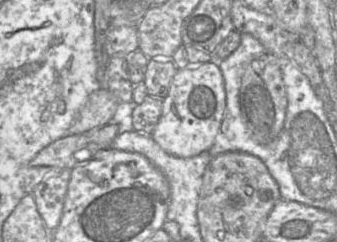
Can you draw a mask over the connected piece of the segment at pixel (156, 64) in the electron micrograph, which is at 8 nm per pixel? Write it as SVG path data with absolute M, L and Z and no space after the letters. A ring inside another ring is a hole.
M149 59L145 69L144 85L151 97L164 99L178 68L172 59Z

